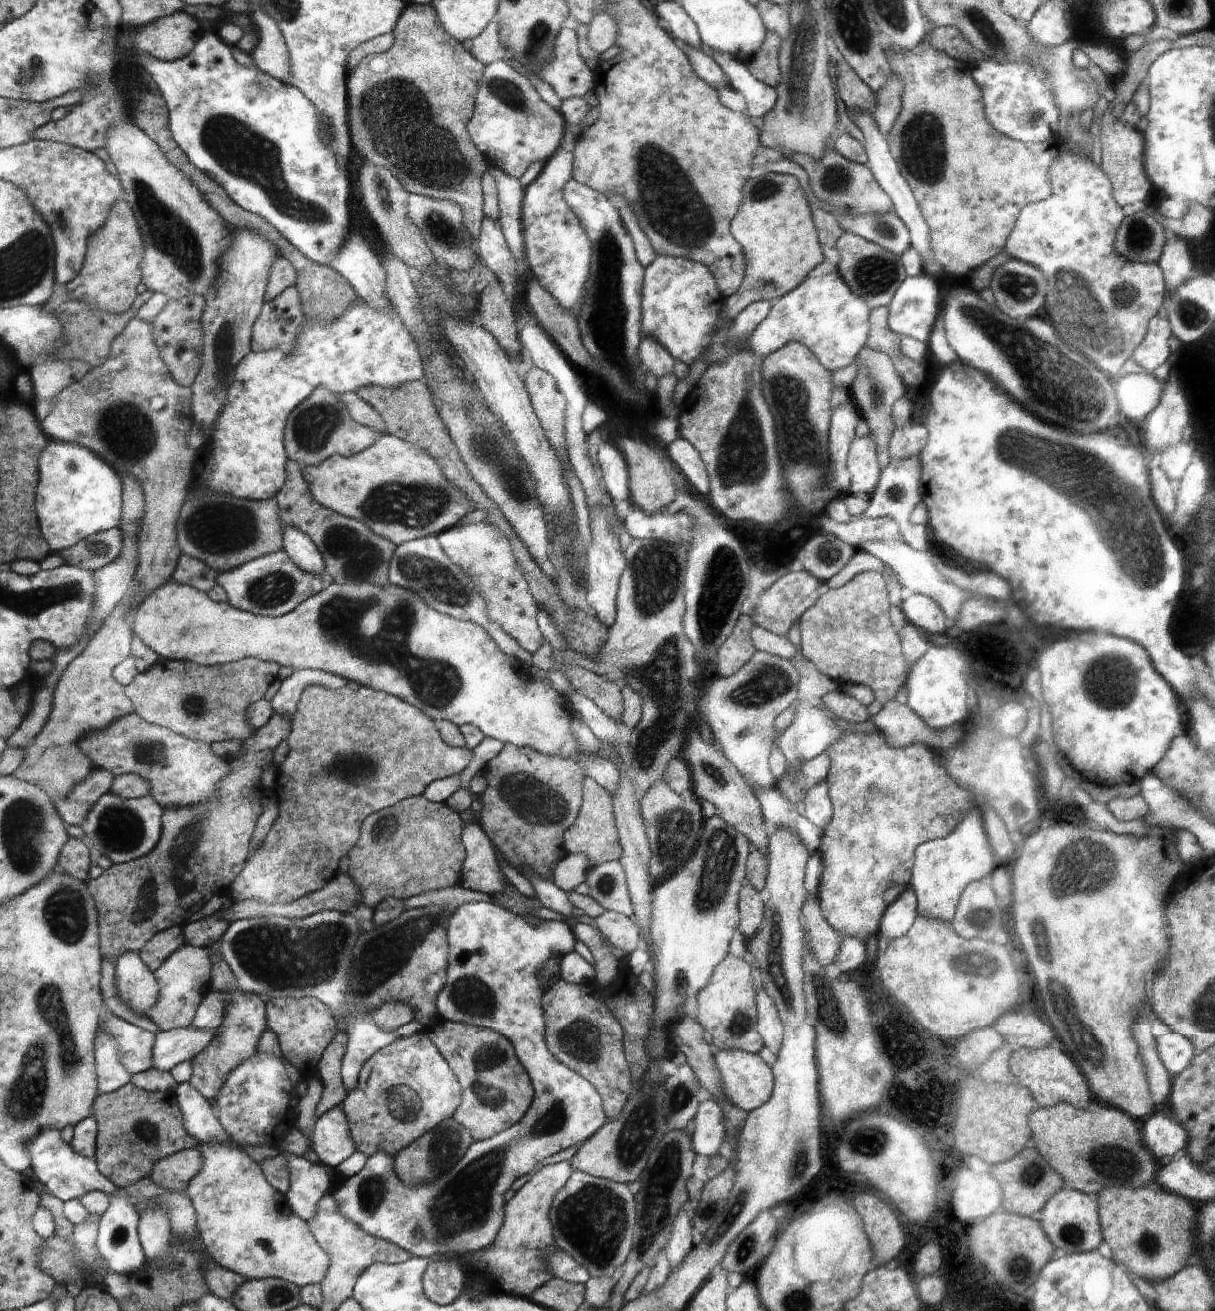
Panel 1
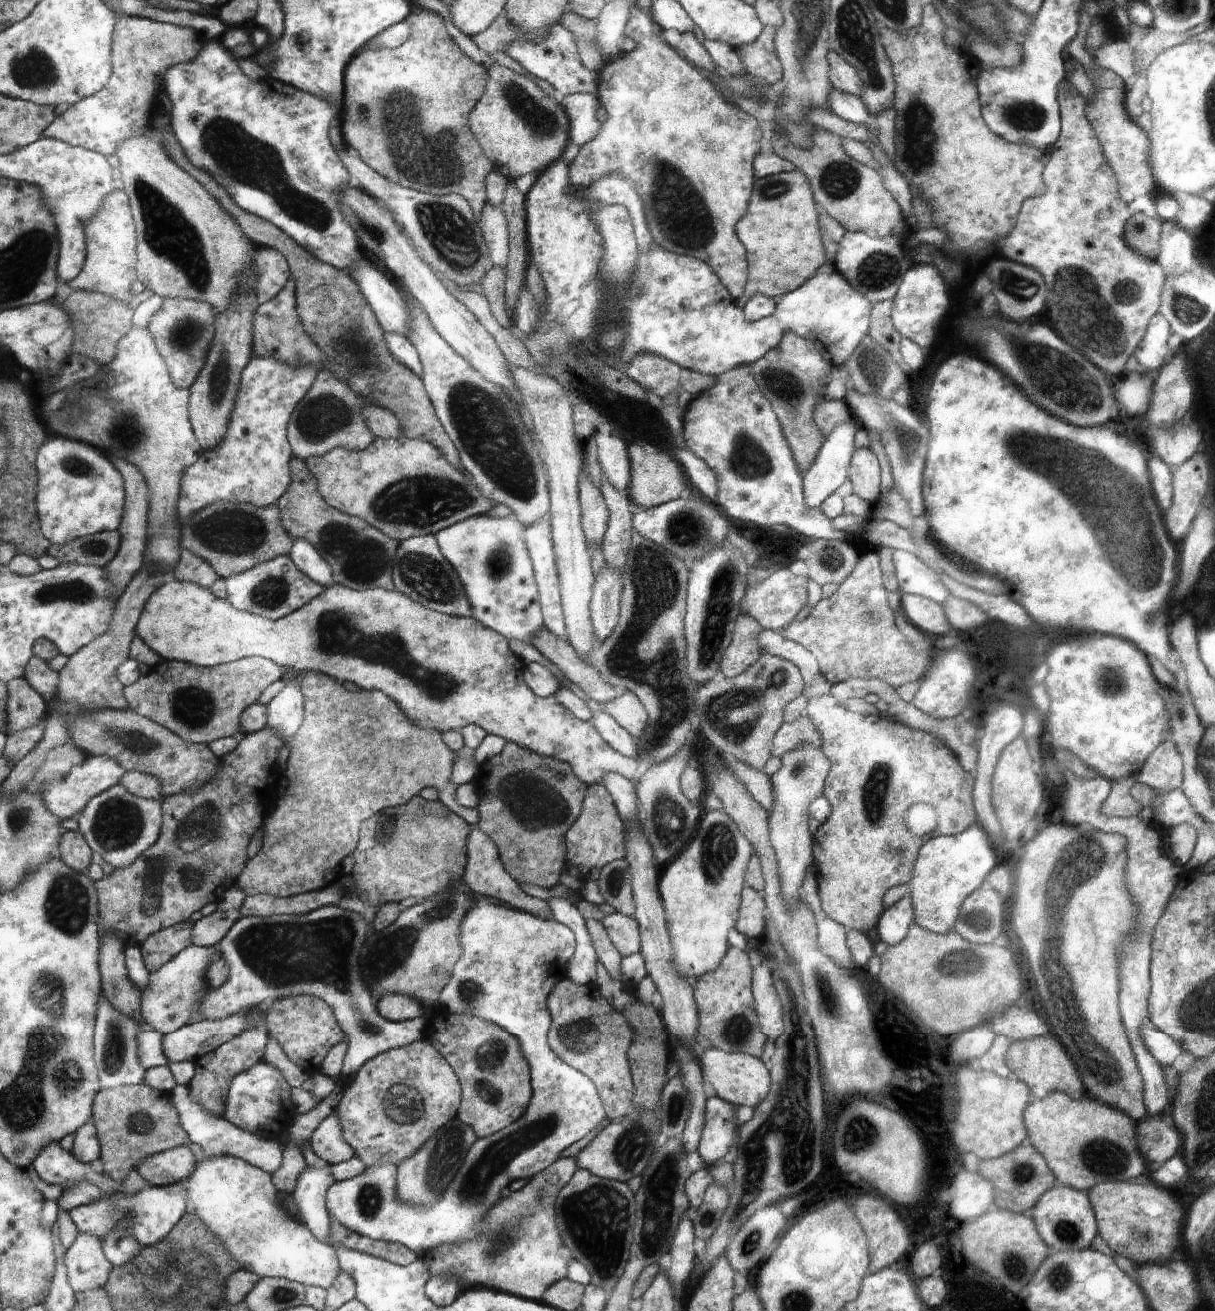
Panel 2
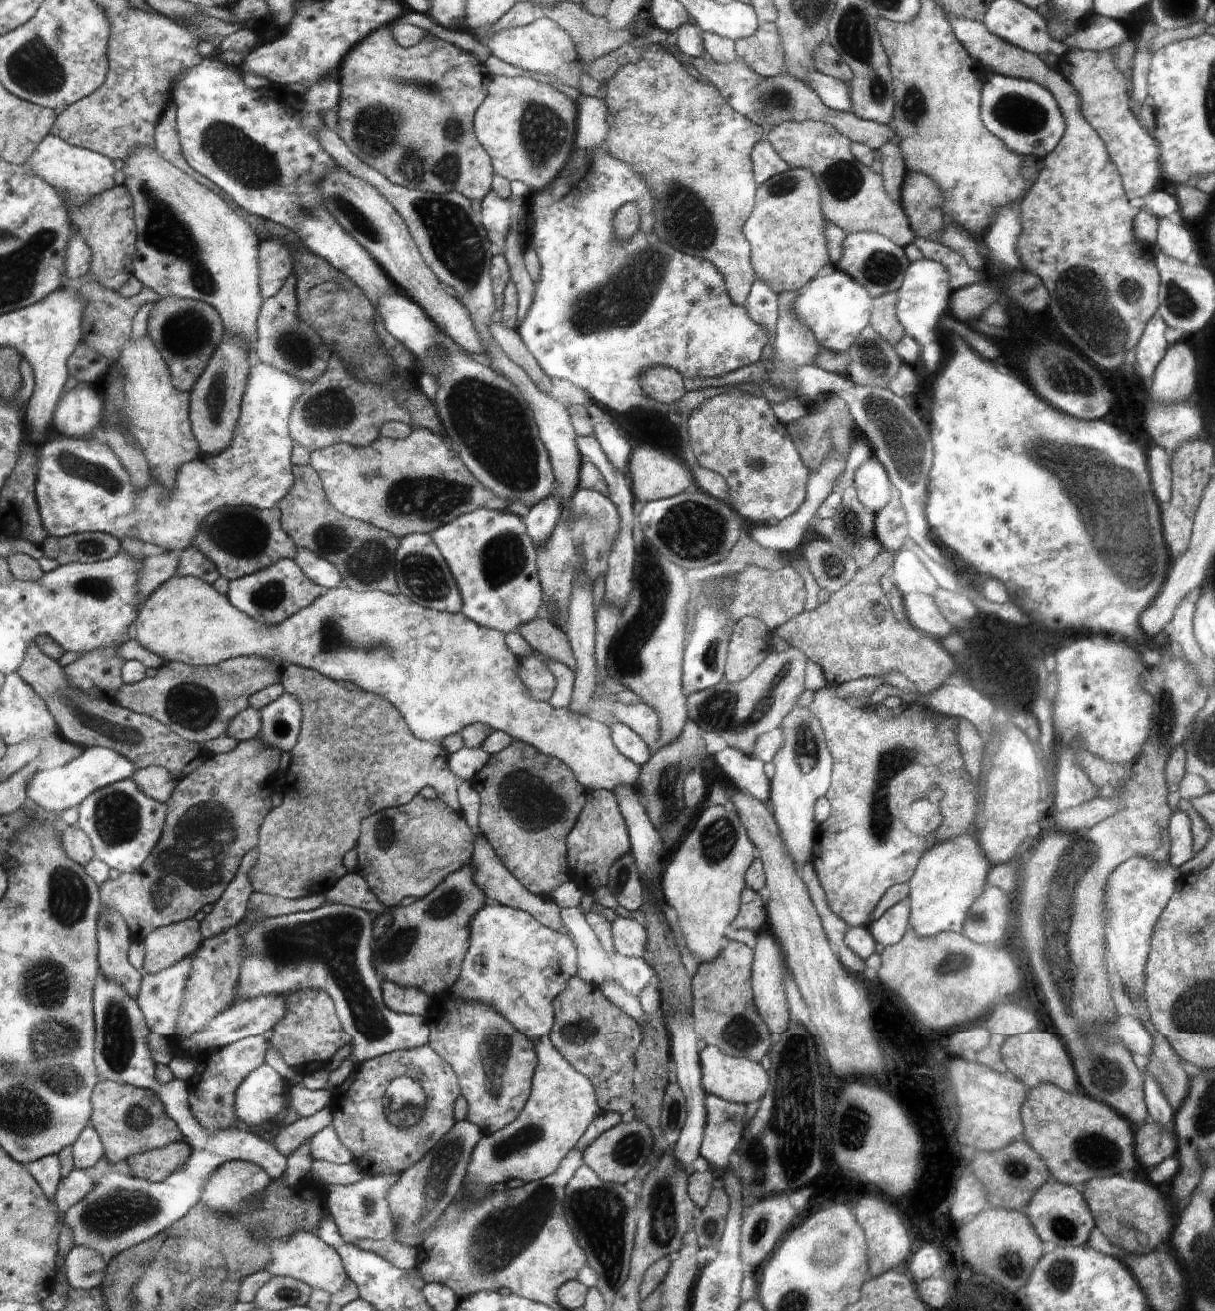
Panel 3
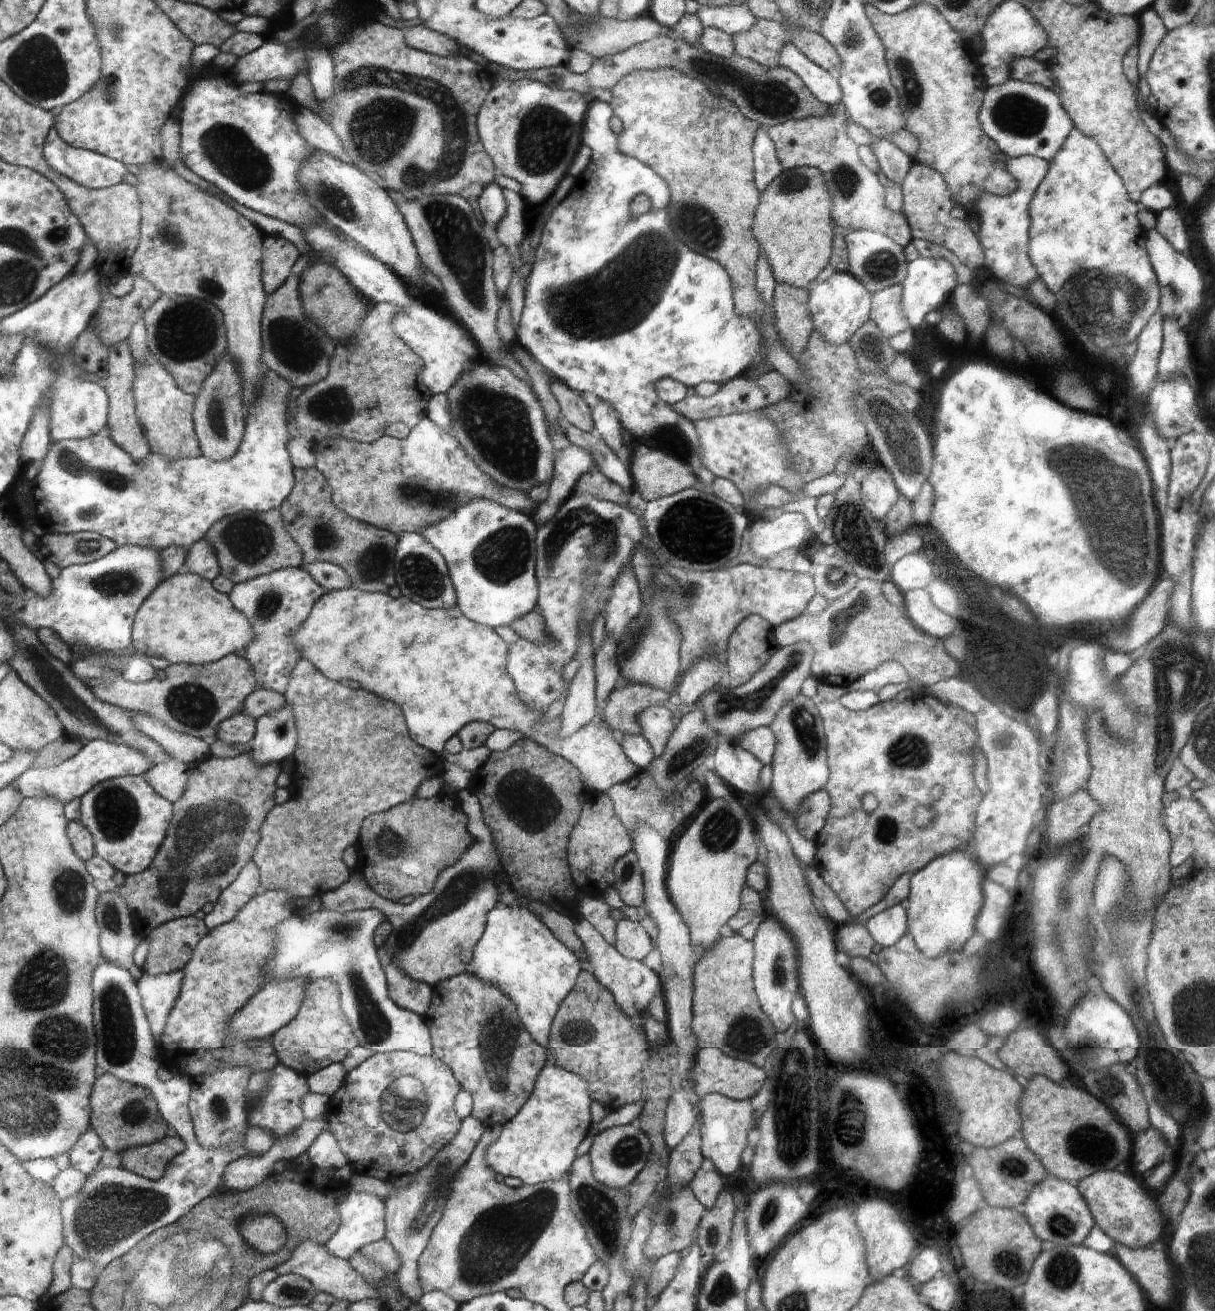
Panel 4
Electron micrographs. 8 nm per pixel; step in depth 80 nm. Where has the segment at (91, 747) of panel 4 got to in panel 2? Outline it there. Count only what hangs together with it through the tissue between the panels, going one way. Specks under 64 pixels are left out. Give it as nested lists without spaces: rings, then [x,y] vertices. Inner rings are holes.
[[[89,755],[82,764],[75,766],[63,779],[52,781],[43,792],[43,799],[53,814],[59,816],[62,821],[72,817],[78,819],[88,806],[90,799],[107,788],[118,785],[125,772],[125,768],[109,756]]]

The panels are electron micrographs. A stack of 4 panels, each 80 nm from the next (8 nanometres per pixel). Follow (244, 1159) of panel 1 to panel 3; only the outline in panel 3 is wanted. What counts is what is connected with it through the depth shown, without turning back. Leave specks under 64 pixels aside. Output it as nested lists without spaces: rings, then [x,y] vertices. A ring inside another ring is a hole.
[[[250,1161],[230,1162],[218,1169],[214,1180],[202,1191],[202,1202],[212,1210],[232,1210],[244,1198],[270,1184],[270,1176],[259,1164]],[[299,1232],[289,1241],[284,1240],[278,1250],[271,1252],[271,1262],[265,1268],[274,1277],[292,1277],[310,1285],[313,1290],[322,1289],[331,1295],[341,1293],[352,1282],[344,1261],[335,1248],[310,1233]]]

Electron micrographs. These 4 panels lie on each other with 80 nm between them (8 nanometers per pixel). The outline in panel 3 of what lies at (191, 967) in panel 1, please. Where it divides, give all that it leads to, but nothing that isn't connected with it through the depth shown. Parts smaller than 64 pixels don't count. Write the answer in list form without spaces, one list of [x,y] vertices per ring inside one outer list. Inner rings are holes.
[[[195,952],[192,956],[186,957],[180,963],[176,963],[173,967],[168,967],[164,971],[144,974],[137,1003],[142,1011],[144,1022],[152,1033],[168,1039],[175,1035],[176,1023],[183,1003],[182,998],[184,998],[185,984],[194,956]]]

